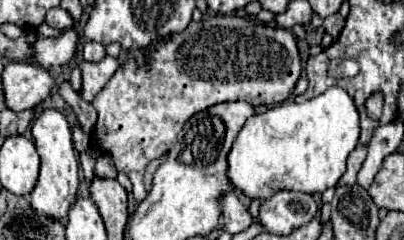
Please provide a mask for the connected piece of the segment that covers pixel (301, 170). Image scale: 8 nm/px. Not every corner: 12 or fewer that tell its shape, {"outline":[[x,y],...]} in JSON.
{"outline":[[331,86],[251,116],[229,152],[249,198],[337,186],[359,112]]}

